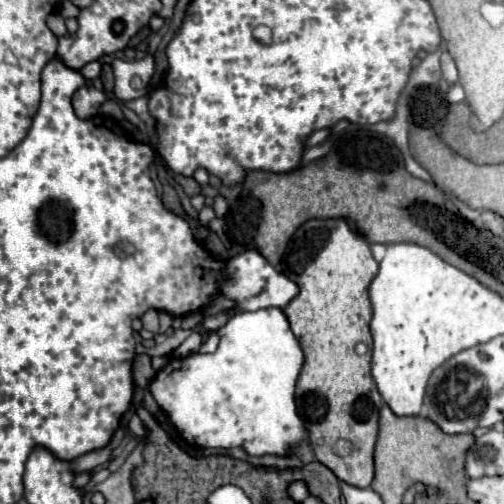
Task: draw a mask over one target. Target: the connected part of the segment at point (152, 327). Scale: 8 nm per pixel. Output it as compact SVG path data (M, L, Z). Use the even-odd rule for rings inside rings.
M155 309L145 311L143 317L141 317L141 321L143 321L143 327L147 331L151 331L151 333L157 333L159 331L159 313Z

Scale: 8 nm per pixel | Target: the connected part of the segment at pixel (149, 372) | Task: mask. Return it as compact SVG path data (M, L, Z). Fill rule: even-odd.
M137 355L133 363L133 379L139 387L147 387L151 377L155 377L155 369L151 367L151 357L149 355Z

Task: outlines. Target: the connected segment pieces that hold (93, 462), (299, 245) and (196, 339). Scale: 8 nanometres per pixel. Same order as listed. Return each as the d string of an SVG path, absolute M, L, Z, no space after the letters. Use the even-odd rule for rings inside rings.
M105 447L105 449L97 449L97 451L91 451L91 453L85 453L81 457L77 457L75 461L71 461L71 471L73 473L85 473L85 471L91 471L103 463L107 463L111 457L111 449Z
M311 219L303 223L291 237L281 261L281 269L293 271L293 281L299 285L299 295L291 299L289 305L285 307L287 319L291 321L291 329L305 353L305 363L295 389L297 413L305 423L315 457L323 465L327 465L337 475L339 481L345 481L355 487L369 487L373 481L373 449L375 449L377 419L383 399L371 377L371 353L367 351L365 355L357 355L355 345L365 343L371 349L373 343L369 333L369 321L373 311L367 287L375 277L379 265L371 255L369 243L359 233L351 231L345 219ZM339 439L351 443L351 453L345 457L333 451Z
M193 331L177 349L175 349L175 357L187 357L195 351L199 351L201 347L201 331Z

